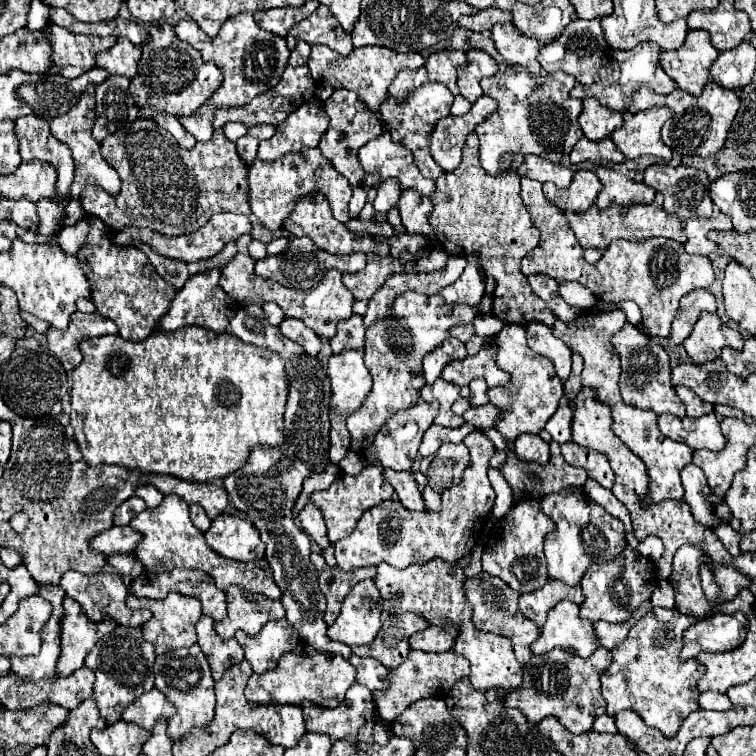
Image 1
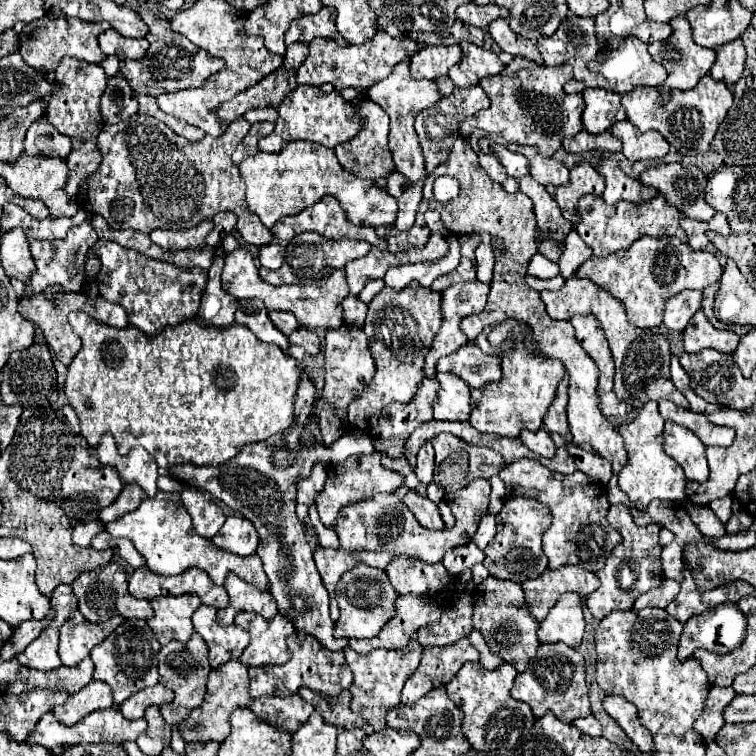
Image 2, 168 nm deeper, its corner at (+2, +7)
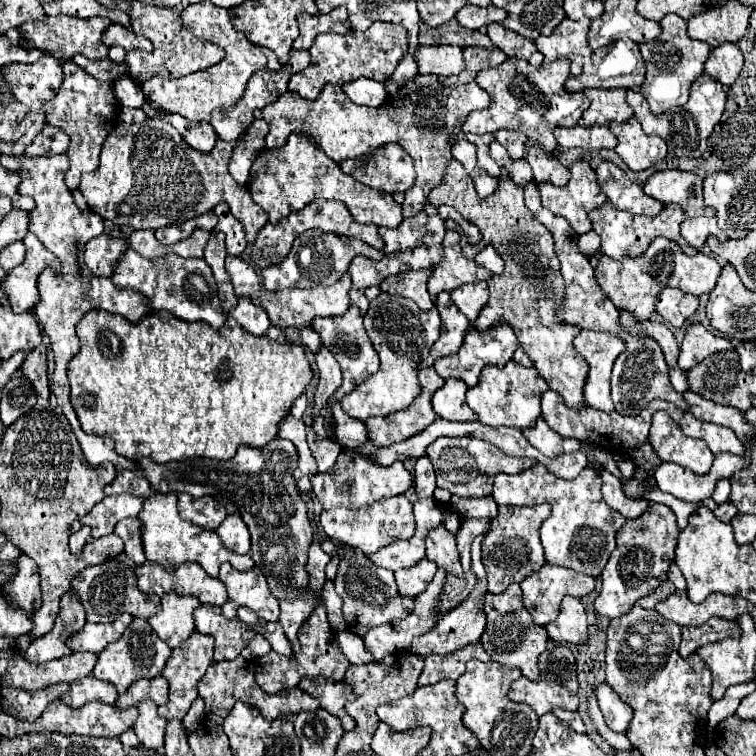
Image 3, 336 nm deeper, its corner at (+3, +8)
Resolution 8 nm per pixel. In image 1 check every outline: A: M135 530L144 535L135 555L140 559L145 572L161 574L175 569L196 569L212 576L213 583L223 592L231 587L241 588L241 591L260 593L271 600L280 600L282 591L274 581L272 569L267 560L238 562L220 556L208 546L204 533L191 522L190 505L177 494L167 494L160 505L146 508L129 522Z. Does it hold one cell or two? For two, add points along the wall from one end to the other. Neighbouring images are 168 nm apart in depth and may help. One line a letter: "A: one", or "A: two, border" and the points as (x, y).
A: one

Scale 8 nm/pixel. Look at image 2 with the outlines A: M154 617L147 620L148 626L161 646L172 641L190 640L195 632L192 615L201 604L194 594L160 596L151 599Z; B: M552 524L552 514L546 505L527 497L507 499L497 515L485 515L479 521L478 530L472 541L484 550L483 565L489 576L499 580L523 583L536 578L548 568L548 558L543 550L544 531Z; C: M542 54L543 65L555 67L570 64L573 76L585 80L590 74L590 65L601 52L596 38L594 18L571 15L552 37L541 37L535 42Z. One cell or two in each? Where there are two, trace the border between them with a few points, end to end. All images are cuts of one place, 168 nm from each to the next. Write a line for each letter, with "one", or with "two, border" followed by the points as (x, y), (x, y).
A: one
B: two, border (495, 516), (496, 532), (484, 550)
C: one

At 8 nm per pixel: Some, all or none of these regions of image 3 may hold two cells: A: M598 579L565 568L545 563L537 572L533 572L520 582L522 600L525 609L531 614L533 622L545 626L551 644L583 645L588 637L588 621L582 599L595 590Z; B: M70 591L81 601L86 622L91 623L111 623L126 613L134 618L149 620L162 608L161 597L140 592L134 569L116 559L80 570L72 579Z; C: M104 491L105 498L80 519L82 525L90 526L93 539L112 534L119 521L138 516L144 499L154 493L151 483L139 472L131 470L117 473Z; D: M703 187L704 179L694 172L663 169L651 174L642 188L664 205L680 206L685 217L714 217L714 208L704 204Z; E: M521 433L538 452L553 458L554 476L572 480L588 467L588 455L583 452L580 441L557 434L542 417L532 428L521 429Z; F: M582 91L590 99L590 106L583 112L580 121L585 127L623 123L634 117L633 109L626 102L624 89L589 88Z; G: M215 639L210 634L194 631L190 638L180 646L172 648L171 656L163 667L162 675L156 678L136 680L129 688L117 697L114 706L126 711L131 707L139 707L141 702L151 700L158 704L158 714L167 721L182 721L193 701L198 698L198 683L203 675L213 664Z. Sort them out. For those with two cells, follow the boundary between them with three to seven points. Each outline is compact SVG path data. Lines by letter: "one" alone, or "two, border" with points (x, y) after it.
A: two, border (581, 599), (567, 594), (559, 604), (556, 617), (545, 626)
B: one
C: two, border (106, 495), (129, 492), (143, 499)
D: one
E: two, border (582, 450), (566, 452), (553, 458)
F: one
G: two, border (162, 675), (168, 683), (168, 700), (158, 706)

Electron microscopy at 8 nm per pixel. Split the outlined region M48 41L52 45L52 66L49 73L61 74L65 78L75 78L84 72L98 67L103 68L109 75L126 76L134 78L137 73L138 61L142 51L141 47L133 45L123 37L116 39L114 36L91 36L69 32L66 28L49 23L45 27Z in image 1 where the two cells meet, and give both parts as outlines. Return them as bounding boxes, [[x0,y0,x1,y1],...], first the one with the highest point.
[[45,23,117,78],[95,37,141,79]]

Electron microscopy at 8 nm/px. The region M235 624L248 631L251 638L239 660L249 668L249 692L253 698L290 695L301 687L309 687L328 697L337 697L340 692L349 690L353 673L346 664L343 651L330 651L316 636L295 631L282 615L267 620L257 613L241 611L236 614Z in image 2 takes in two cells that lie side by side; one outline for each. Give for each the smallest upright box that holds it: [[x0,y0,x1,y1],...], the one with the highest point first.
[[235,611,295,667],[249,631,353,698]]

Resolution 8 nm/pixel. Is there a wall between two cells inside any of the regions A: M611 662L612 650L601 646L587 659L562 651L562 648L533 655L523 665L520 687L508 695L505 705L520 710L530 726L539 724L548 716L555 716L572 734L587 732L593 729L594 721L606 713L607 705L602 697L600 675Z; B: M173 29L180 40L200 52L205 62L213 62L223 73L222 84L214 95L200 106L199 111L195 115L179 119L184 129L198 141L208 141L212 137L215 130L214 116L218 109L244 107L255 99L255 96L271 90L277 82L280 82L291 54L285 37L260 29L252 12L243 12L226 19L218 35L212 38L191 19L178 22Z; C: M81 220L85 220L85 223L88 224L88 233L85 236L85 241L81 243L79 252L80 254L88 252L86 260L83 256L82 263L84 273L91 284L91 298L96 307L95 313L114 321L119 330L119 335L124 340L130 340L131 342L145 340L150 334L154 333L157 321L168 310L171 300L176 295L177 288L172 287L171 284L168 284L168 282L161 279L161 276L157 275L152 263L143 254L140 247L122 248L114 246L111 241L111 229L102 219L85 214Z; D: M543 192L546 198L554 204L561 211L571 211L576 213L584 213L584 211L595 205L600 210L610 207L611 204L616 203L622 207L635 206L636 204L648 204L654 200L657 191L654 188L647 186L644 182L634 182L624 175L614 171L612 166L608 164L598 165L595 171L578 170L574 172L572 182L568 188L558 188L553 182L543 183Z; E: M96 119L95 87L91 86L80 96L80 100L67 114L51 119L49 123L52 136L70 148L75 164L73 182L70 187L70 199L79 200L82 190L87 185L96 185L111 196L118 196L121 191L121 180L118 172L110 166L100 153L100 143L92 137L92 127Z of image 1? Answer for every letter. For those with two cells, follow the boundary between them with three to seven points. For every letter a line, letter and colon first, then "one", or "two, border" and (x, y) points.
A: one
B: one
C: one
D: two, border (595, 171), (595, 175), (601, 183), (601, 188), (596, 194), (594, 204)
E: one

